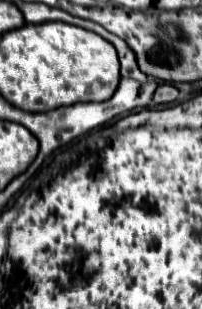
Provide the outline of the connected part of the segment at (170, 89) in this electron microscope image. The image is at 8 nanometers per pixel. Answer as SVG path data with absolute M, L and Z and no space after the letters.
M162 83L156 89L153 101L155 101L155 103L169 103L169 101L175 101L177 95L179 95L179 91L177 91L174 85Z

